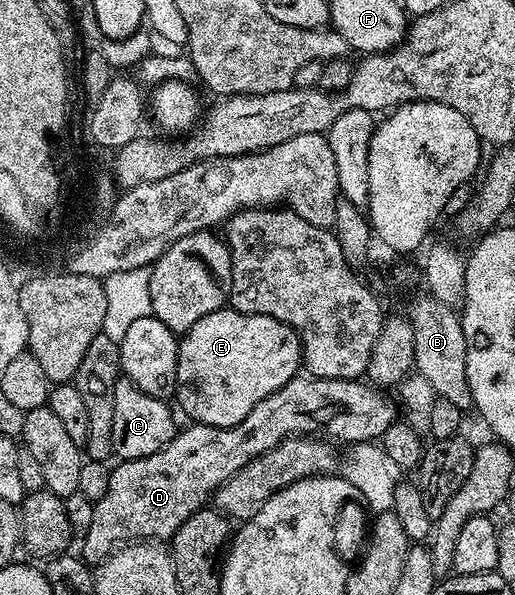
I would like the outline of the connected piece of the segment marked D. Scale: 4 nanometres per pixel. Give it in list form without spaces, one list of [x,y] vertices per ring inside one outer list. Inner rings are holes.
[[[307,373],[297,374],[296,378],[286,381],[282,389],[270,393],[238,425],[233,427],[215,427],[205,423],[192,423],[188,428],[177,430],[176,436],[158,453],[150,453],[150,457],[125,459],[117,462],[110,473],[110,486],[106,494],[94,504],[94,518],[90,520],[90,529],[82,537],[84,551],[82,558],[89,565],[98,565],[108,558],[118,545],[129,541],[168,541],[174,532],[196,511],[205,506],[204,503],[213,498],[219,489],[234,473],[238,473],[247,463],[254,461],[262,453],[274,449],[284,439],[293,437],[327,437],[337,444],[371,443],[379,440],[382,433],[391,423],[397,422],[397,404],[387,399],[383,390],[369,385],[360,379],[317,379]]]

